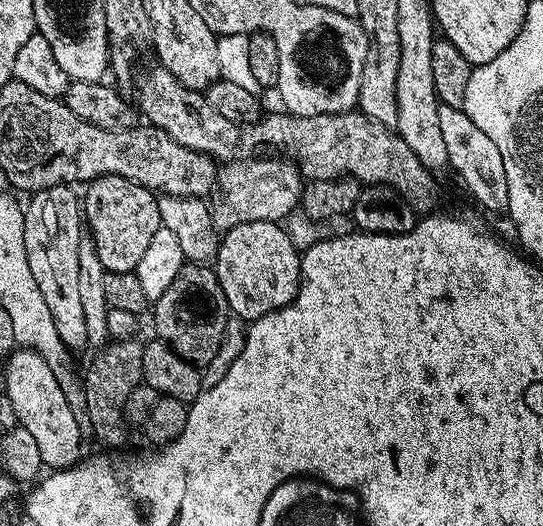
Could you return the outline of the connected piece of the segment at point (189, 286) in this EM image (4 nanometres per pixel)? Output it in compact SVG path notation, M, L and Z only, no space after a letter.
M188 262L180 273L170 282L166 294L155 301L156 332L155 335L169 344L183 360L191 364L205 366L220 352L224 344L224 331L228 328L230 309L226 294L218 282L215 271L200 262Z

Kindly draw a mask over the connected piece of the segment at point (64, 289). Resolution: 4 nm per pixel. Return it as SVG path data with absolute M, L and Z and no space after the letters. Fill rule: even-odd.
M66 184L36 193L24 213L24 242L28 264L38 288L48 300L48 310L60 324L61 338L70 350L83 349L89 337L80 297L79 248L84 244L84 216L79 195ZM80 336L80 340L76 340Z

